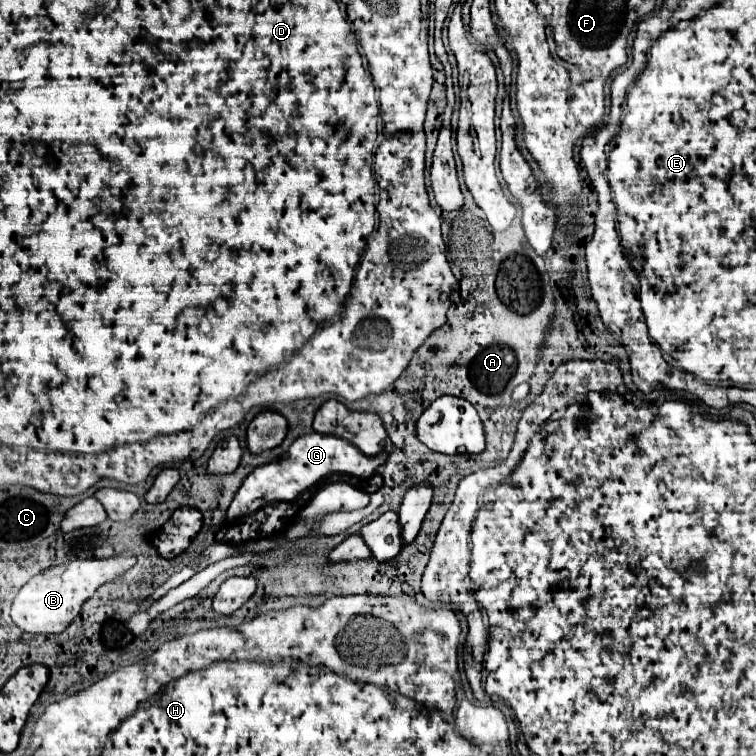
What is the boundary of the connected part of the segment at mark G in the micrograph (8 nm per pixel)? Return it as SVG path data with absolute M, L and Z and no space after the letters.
M309 433L297 437L287 455L281 459L275 459L267 465L261 465L253 469L253 473L243 481L241 489L237 491L229 511L227 519L237 519L241 515L255 513L257 509L265 507L271 501L293 501L299 493L305 489L313 487L317 481L331 473L349 473L355 477L371 477L379 465L387 461L387 451L377 453L377 457L367 457L363 451L359 451L355 445L341 437L331 437L331 435L321 435L321 433Z

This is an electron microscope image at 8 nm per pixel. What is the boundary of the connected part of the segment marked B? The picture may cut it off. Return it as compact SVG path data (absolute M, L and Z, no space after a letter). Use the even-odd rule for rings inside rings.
M123 551L109 559L75 559L63 565L49 567L35 575L15 597L11 607L13 623L27 633L63 633L67 625L79 615L81 605L97 591L97 587L117 581L135 565L135 553Z

